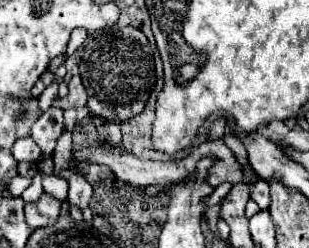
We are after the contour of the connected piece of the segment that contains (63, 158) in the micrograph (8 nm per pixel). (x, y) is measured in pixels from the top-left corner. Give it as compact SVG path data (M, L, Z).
M64 131L57 140L55 149L52 154L54 162L54 175L59 175L63 169L68 167L68 159L72 149L72 134L69 131Z

